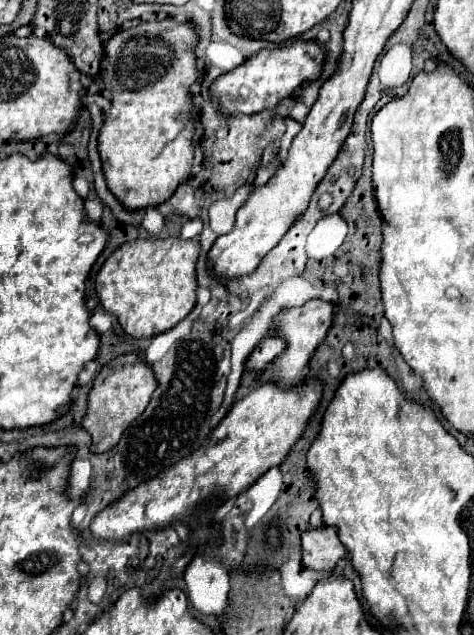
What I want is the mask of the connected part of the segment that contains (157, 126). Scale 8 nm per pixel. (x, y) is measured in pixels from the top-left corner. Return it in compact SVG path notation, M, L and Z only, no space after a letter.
M175 20L139 22L137 26L119 30L105 44L105 88L113 92L113 108L99 134L99 154L103 162L103 174L109 190L129 210L143 210L147 206L159 206L173 196L177 186L189 178L193 162L193 136L195 128L185 126L181 118L183 102L191 98L191 84L199 78L195 46L199 36L191 24L179 24Z

